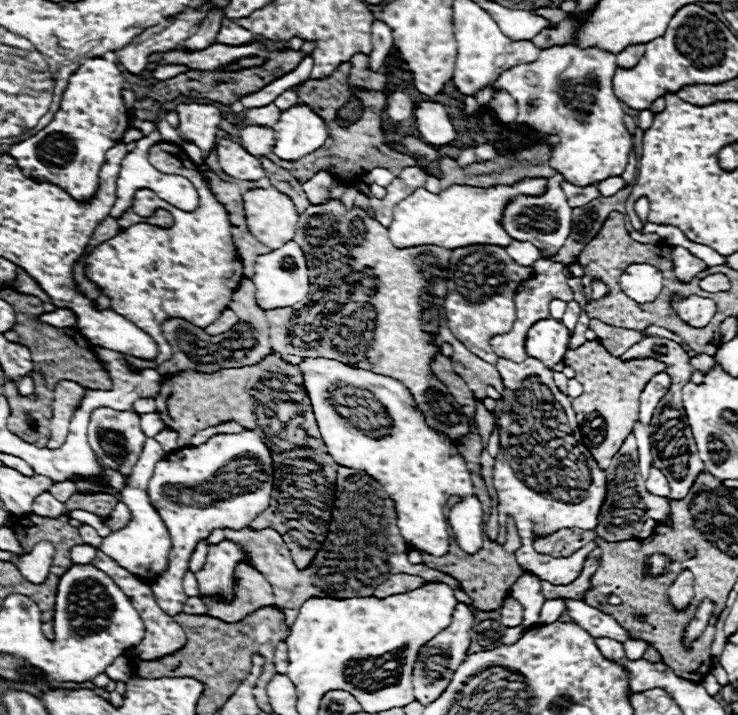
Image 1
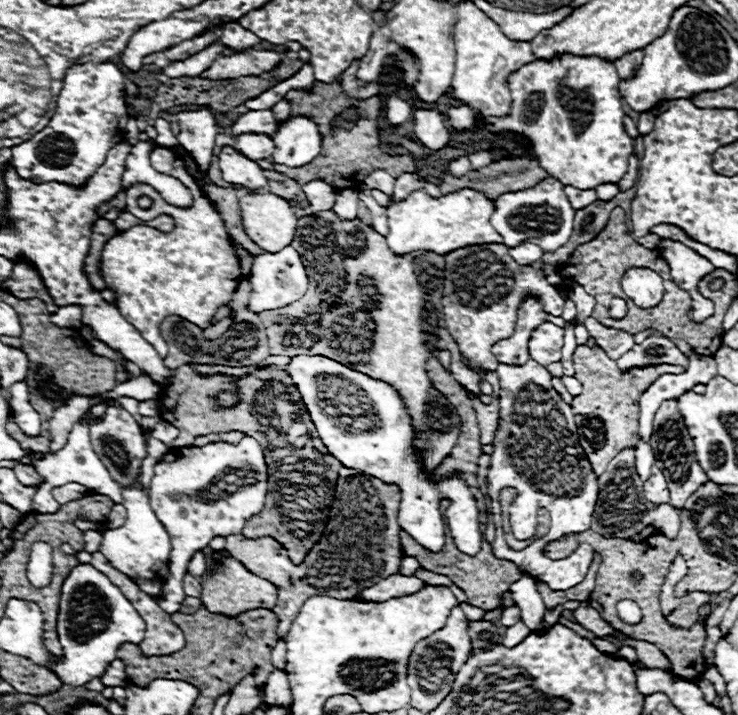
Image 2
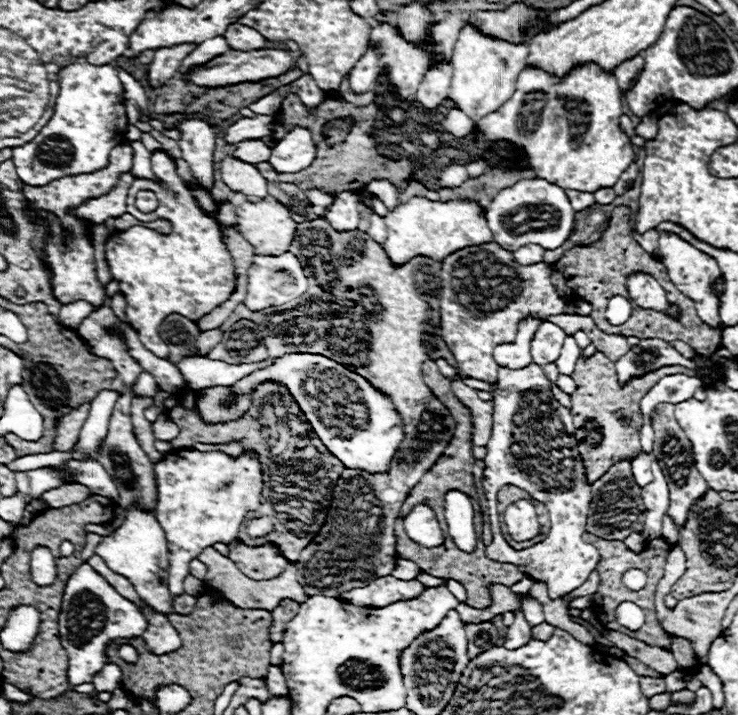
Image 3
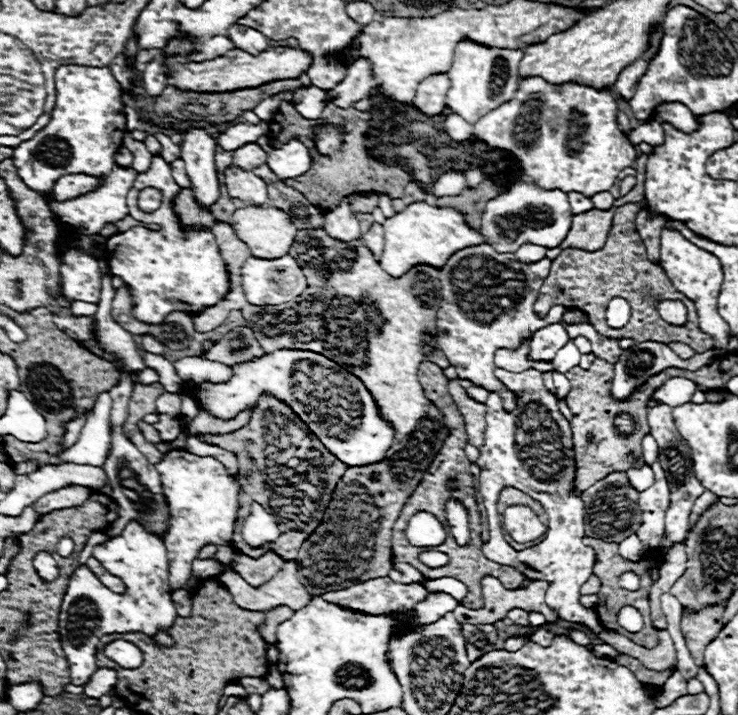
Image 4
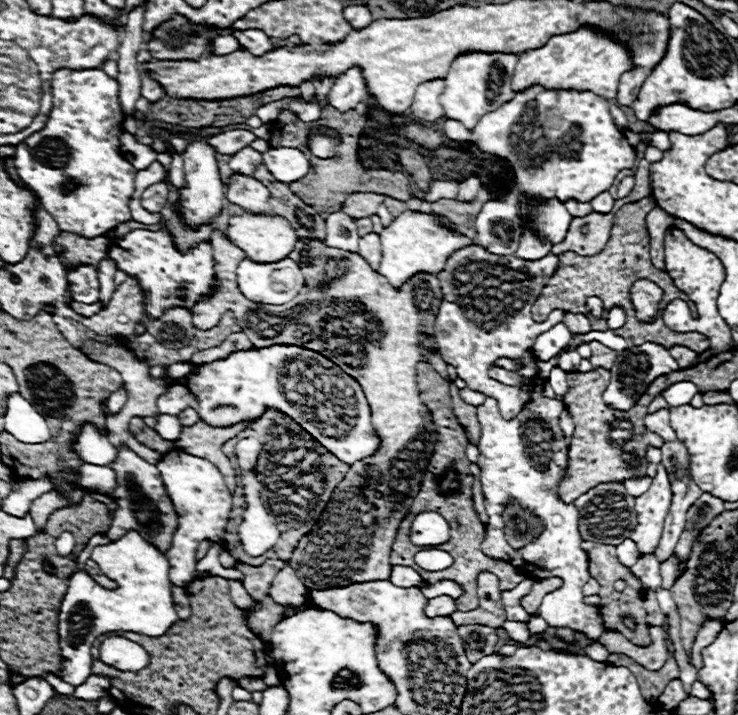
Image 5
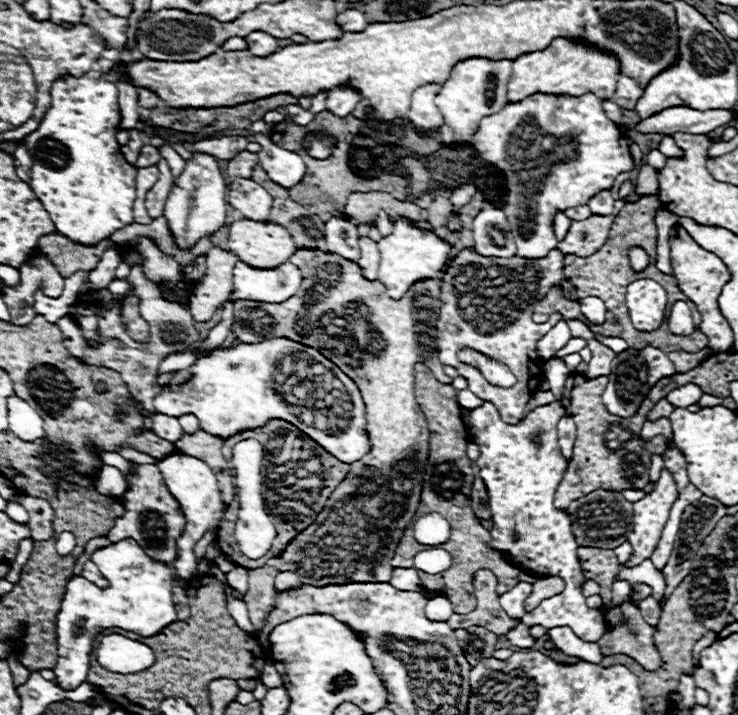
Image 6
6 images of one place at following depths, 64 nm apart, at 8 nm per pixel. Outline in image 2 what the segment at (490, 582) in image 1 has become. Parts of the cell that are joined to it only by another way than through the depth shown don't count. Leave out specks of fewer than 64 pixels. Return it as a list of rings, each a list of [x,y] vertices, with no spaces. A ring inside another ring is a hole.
[[[400,530],[400,548],[402,548],[404,556],[418,558],[418,562],[424,570],[430,570],[434,574],[446,574],[454,584],[458,584],[466,592],[468,604],[472,604],[476,608],[482,608],[482,610],[498,608],[500,606],[500,594],[506,592],[510,588],[510,584],[514,584],[516,580],[522,578],[522,570],[514,562],[498,560],[498,558],[492,556],[488,542],[482,542],[482,550],[476,556],[468,556],[468,554],[460,552],[454,546],[452,540],[448,540],[440,552],[430,552],[430,550],[422,548],[416,542],[402,540],[402,530]]]

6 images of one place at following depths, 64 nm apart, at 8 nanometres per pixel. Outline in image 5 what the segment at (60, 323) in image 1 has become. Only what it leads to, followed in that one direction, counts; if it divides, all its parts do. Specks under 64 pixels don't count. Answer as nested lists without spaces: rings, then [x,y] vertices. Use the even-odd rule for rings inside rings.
[[[72,302],[70,306],[72,306],[72,310],[74,310],[76,314],[80,314],[80,316],[94,316],[94,314],[98,314],[100,308],[102,308],[100,302],[96,302],[96,304],[80,304],[80,302]]]

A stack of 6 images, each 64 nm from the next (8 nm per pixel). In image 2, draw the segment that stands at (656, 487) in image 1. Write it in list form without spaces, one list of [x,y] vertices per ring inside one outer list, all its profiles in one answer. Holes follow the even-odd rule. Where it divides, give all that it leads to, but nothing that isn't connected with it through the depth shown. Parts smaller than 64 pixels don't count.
[[[652,466],[652,476],[644,484],[644,496],[652,504],[666,504],[670,502],[670,492],[664,474],[658,470],[658,466]]]

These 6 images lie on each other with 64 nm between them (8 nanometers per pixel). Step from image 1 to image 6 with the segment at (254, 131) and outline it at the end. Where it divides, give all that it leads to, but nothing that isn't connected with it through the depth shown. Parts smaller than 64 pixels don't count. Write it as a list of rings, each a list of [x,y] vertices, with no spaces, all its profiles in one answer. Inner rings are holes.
[[[242,150],[240,154],[236,154],[236,158],[232,158],[232,160],[228,162],[226,174],[228,174],[232,180],[234,180],[234,178],[250,178],[252,168],[254,168],[256,164],[258,164],[256,154]]]

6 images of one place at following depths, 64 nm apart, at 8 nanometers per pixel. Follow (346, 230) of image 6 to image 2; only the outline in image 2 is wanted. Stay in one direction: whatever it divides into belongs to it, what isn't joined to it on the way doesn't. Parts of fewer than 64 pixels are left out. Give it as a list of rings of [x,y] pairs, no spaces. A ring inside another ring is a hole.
[[[340,190],[336,196],[336,204],[334,204],[334,214],[340,220],[348,220],[348,218],[356,218],[358,216],[358,194],[356,190]]]

